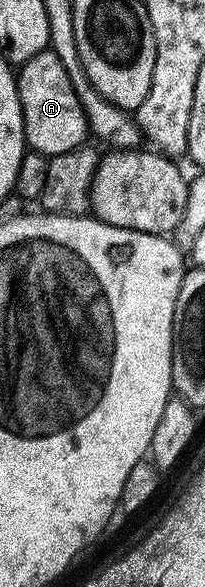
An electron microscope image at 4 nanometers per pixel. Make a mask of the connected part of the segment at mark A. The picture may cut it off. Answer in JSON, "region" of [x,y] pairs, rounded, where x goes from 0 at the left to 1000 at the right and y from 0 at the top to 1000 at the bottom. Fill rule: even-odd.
{"region":[[[249,83],[200,87],[132,107],[102,109],[78,121],[78,140],[88,143],[88,170],[107,181],[107,210],[127,215],[127,240],[171,259],[239,267],[361,257],[424,242],[424,199],[376,158],[361,157],[351,138],[337,136],[337,128],[273,89]]]}

